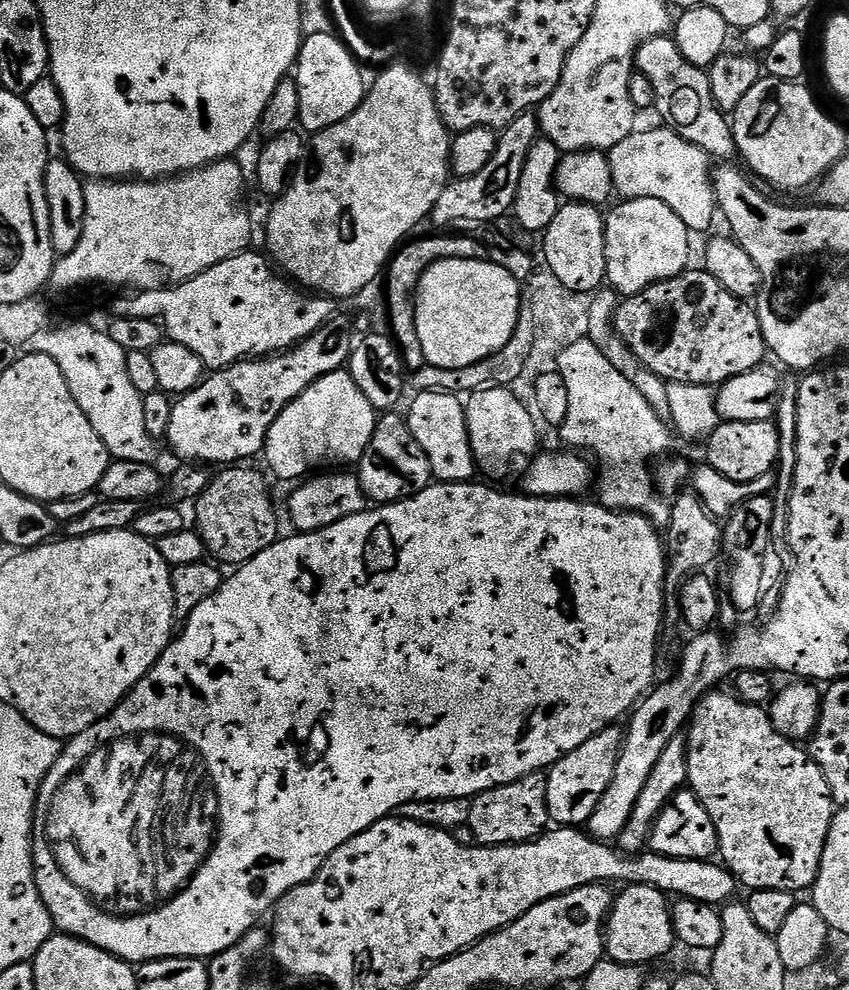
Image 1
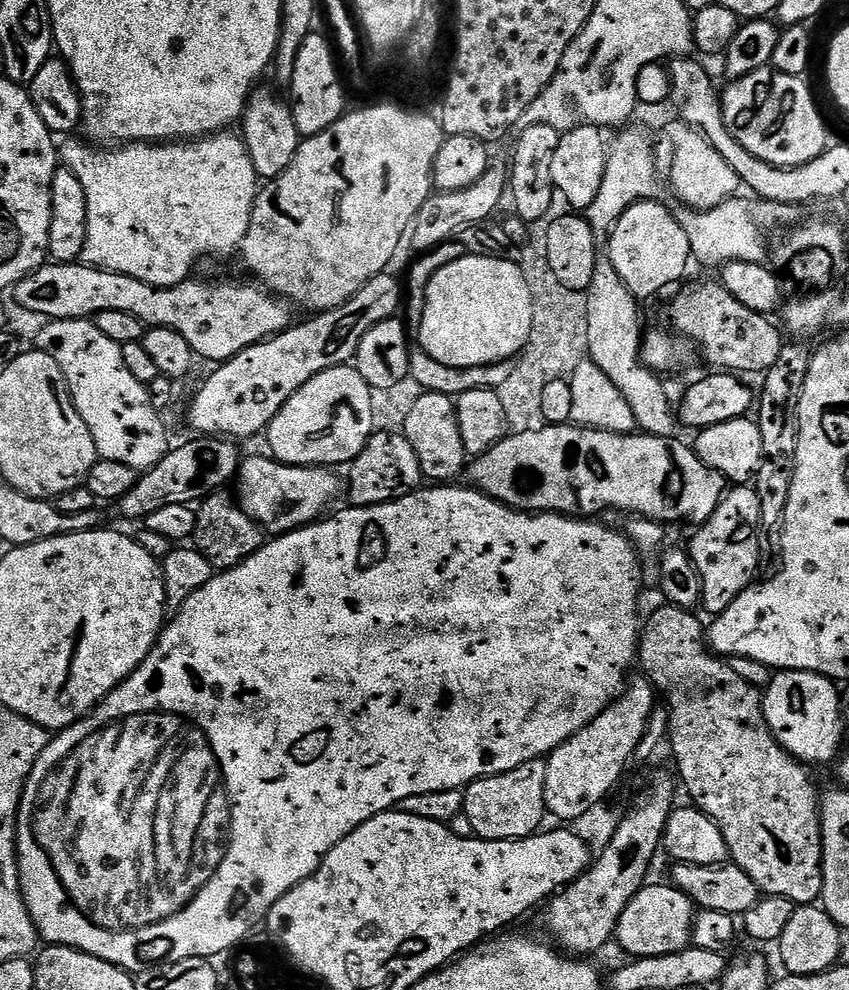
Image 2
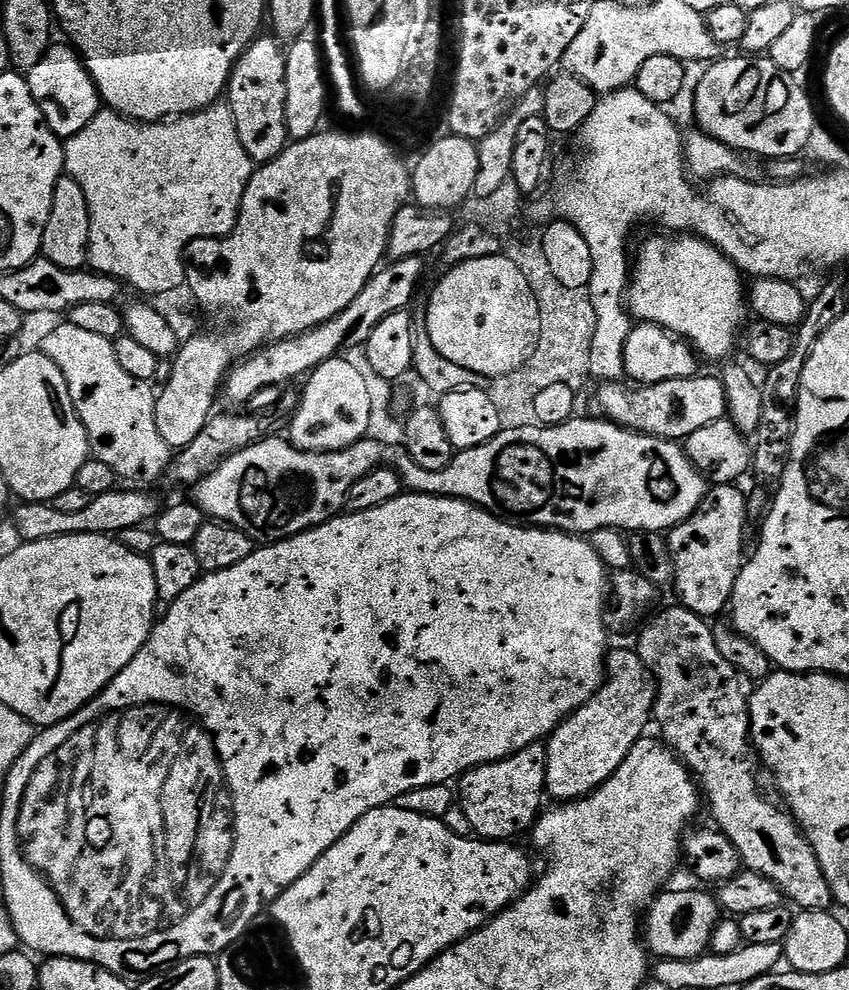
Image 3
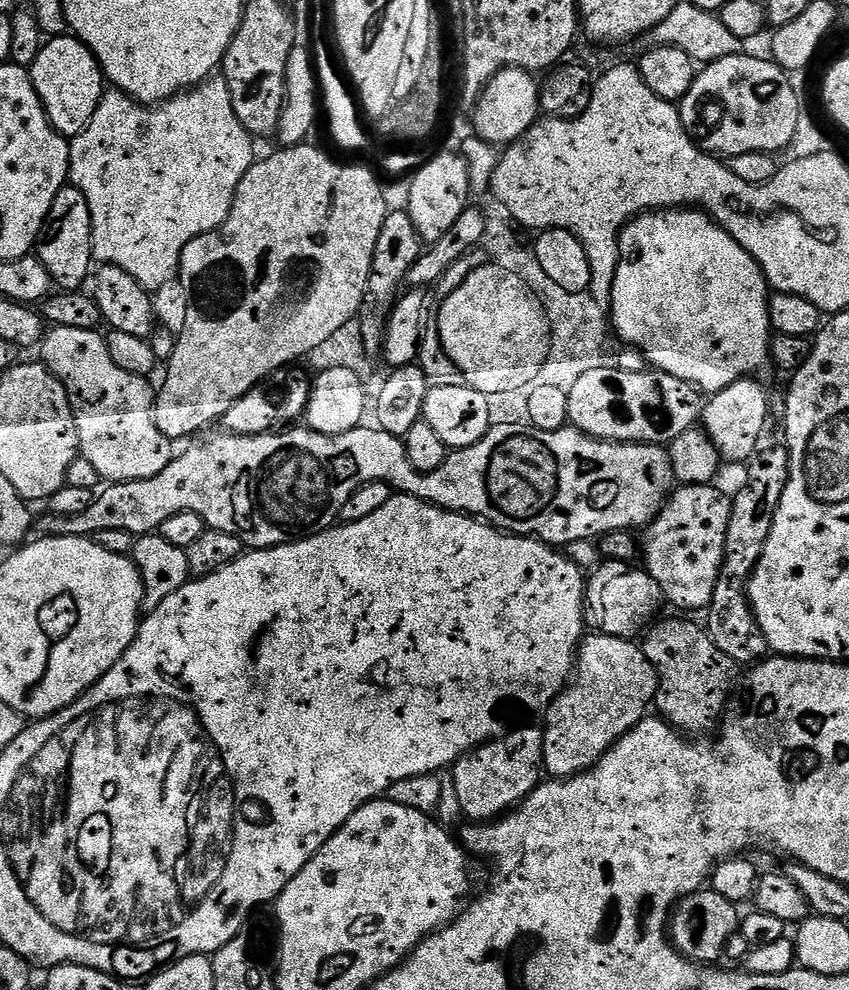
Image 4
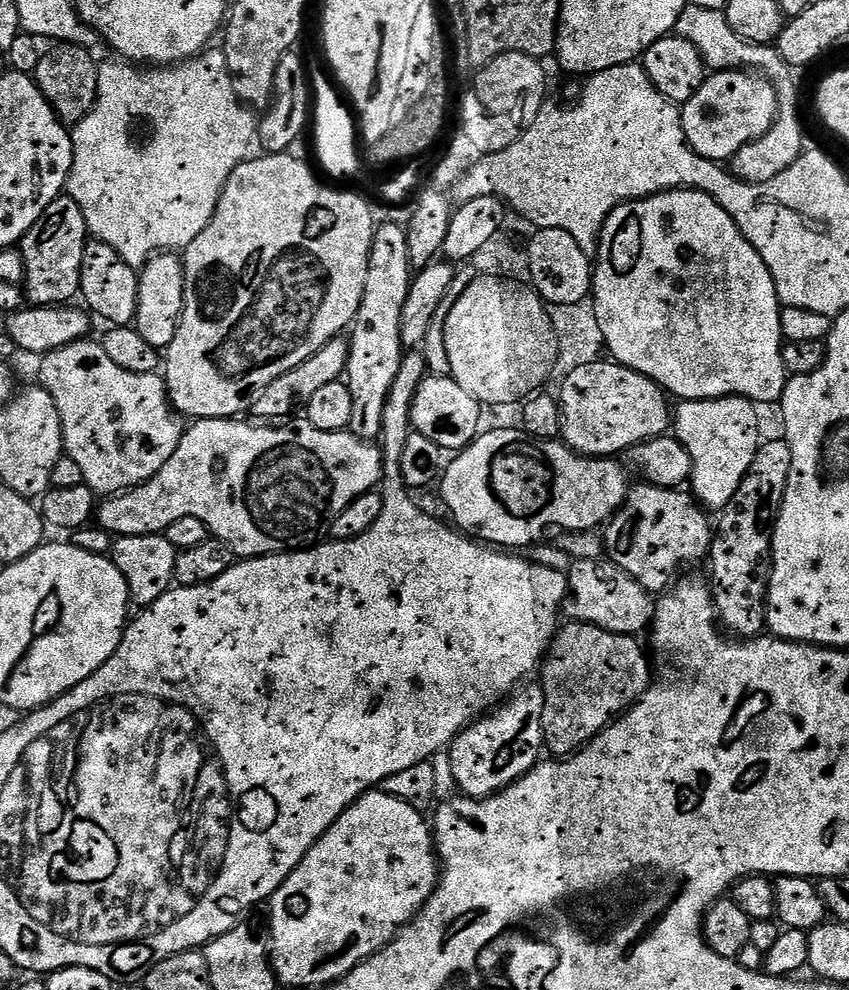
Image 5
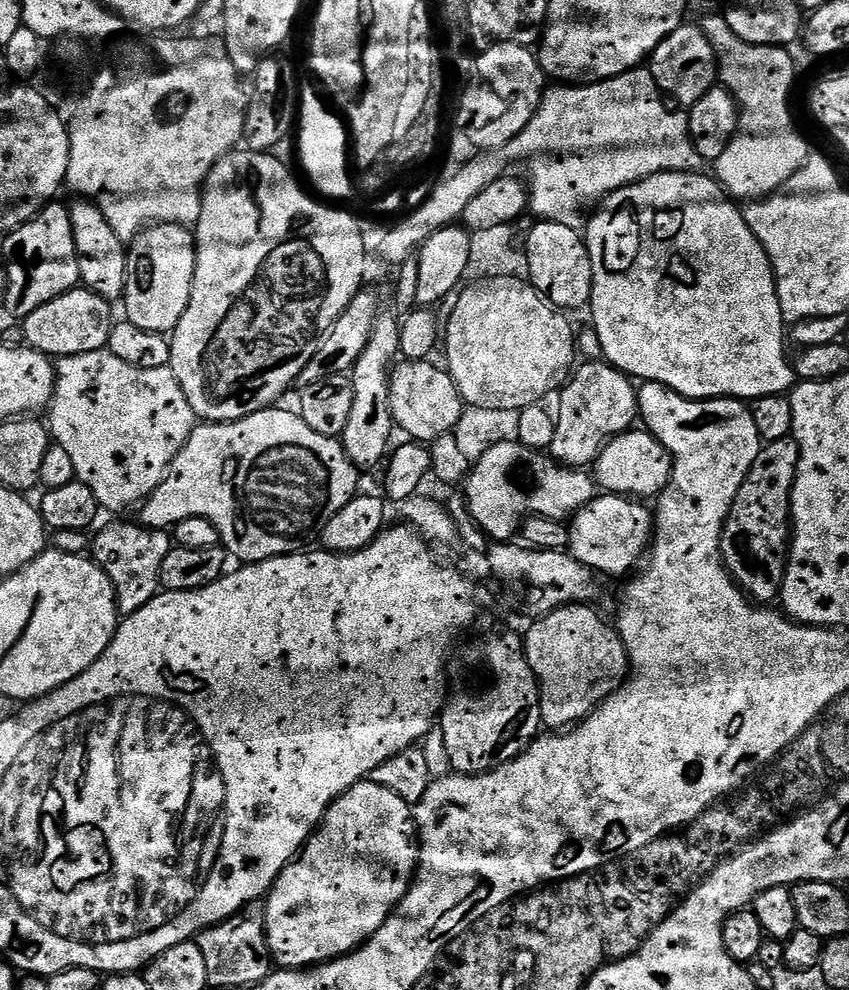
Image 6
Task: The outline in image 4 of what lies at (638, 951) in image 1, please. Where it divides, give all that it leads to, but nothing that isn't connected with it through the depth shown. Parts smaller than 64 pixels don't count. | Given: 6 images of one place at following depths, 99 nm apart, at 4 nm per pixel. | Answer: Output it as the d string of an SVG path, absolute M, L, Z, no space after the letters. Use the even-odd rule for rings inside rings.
M697 890L683 897L670 916L670 943L681 956L705 966L715 965L725 959L726 942L739 932L741 909L722 894L711 890Z

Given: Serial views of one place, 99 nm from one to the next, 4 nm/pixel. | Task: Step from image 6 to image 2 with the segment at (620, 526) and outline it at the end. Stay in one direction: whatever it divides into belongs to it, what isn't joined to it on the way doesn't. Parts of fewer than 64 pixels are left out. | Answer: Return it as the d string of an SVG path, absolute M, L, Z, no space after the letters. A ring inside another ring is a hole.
M732 486L725 491L724 497L718 502L714 514L704 524L699 525L692 536L692 541L686 544L686 551L692 564L700 575L700 604L711 614L719 614L738 598L757 579L756 572L760 568L759 526L762 518L762 508L759 506L759 496L755 487Z

